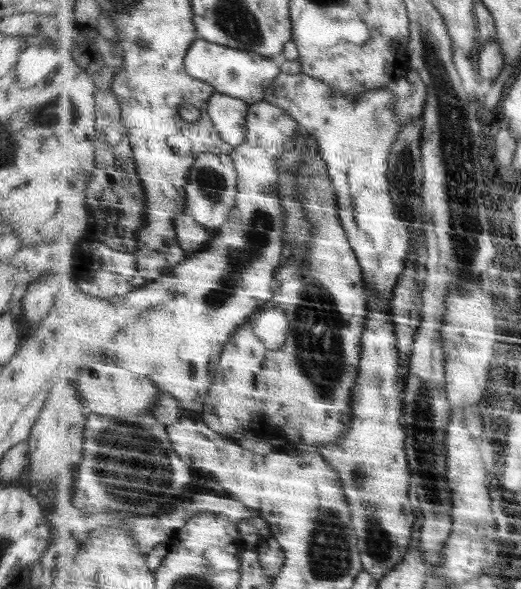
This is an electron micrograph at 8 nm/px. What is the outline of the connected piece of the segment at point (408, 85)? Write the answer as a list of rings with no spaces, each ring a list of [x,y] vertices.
[[[413,69],[403,74],[392,87],[397,93],[397,113],[403,121],[402,129],[405,130],[409,123],[419,121],[424,114],[429,87],[421,74]]]

